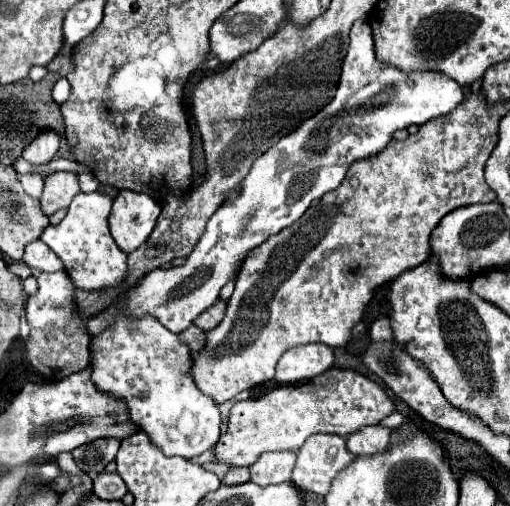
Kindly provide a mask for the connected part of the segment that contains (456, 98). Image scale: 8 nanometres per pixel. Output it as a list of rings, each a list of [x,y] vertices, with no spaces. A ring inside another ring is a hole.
[[[356,21],[350,31],[350,47],[342,65],[338,91],[330,105],[320,109],[320,113],[302,123],[294,133],[282,137],[254,161],[250,173],[240,183],[238,199],[224,203],[210,217],[204,235],[184,267],[150,271],[124,297],[90,317],[84,323],[84,331],[90,337],[96,337],[96,333],[108,329],[120,315],[132,319],[152,315],[172,333],[188,329],[192,319],[218,299],[220,289],[236,273],[236,267],[246,253],[264,243],[270,235],[280,233],[298,221],[314,199],[336,189],[354,161],[384,151],[398,129],[408,129],[410,125],[420,127],[436,117],[448,115],[468,93],[478,93],[482,81],[483,77],[465,89],[442,73],[414,71],[408,75],[384,65],[374,55],[370,25],[366,21]]]

